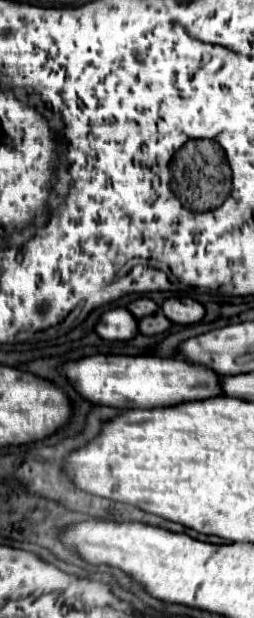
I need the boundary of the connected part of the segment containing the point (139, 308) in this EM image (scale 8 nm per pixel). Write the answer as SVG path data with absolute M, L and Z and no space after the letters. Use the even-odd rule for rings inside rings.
M138 298L138 300L134 300L134 302L128 306L128 310L130 310L136 318L142 318L142 316L152 316L154 312L158 312L160 306L158 306L156 302L152 302L150 298L148 298L148 300L146 300L146 298Z

